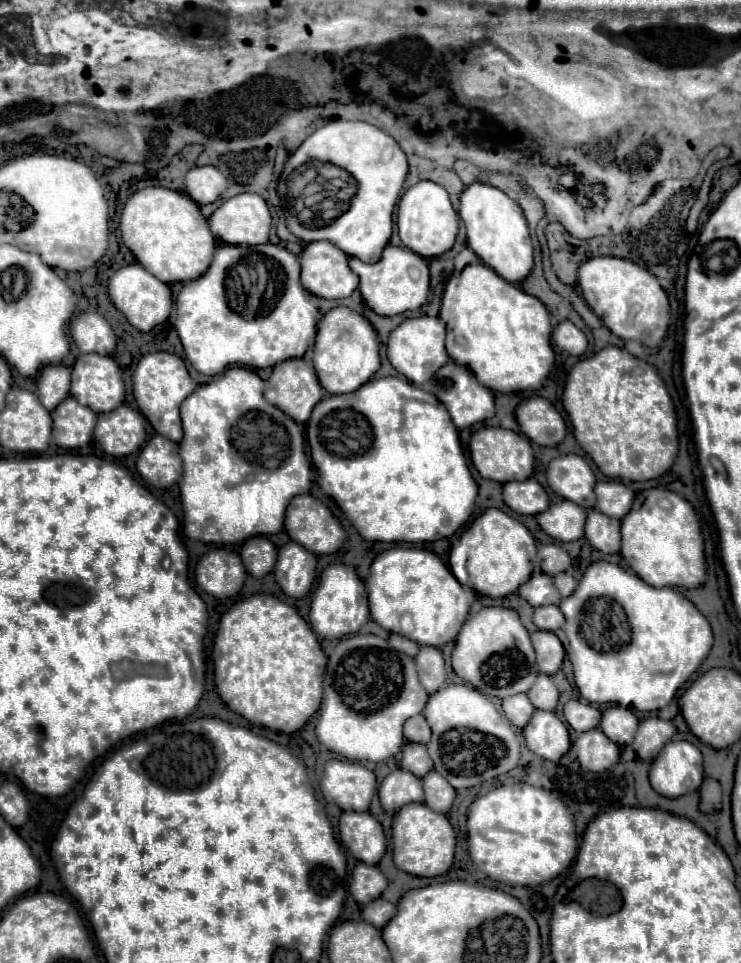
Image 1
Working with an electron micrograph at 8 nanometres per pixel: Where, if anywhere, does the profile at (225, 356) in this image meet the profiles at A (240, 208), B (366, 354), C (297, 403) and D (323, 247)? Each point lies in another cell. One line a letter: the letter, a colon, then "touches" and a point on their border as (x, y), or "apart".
A: touches (241, 245)
B: touches (316, 332)
C: touches (288, 358)
D: touches (300, 279)

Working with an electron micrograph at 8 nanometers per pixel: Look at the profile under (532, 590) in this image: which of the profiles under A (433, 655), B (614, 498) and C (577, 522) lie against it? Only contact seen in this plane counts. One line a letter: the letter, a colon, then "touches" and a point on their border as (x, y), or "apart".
A: apart
B: apart
C: apart

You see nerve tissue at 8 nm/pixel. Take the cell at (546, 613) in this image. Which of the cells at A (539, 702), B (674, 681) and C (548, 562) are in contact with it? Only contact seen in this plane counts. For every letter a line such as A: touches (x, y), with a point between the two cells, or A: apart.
A: apart
B: touches (562, 614)
C: apart

